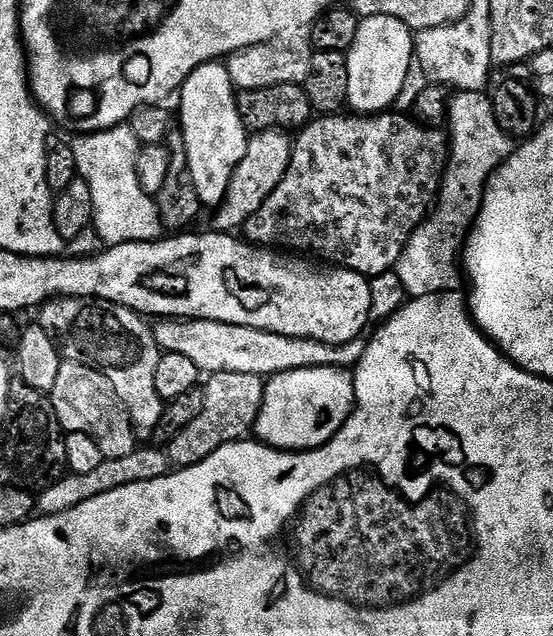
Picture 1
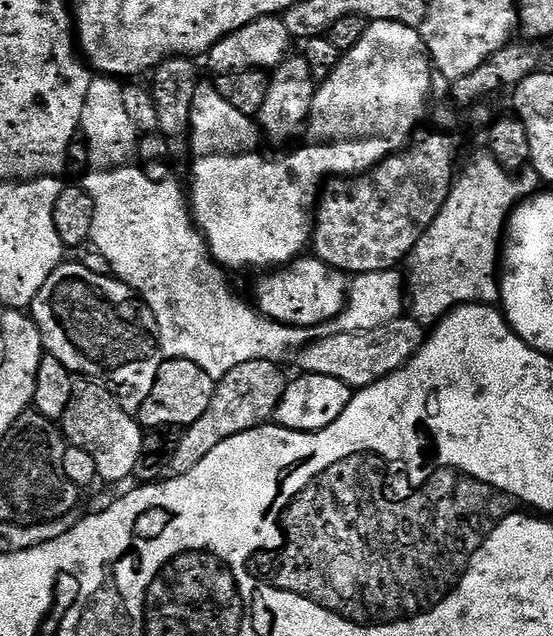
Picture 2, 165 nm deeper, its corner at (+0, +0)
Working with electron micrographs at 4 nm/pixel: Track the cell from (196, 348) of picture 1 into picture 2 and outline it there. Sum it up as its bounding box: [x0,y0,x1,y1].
[298,318,422,390]

